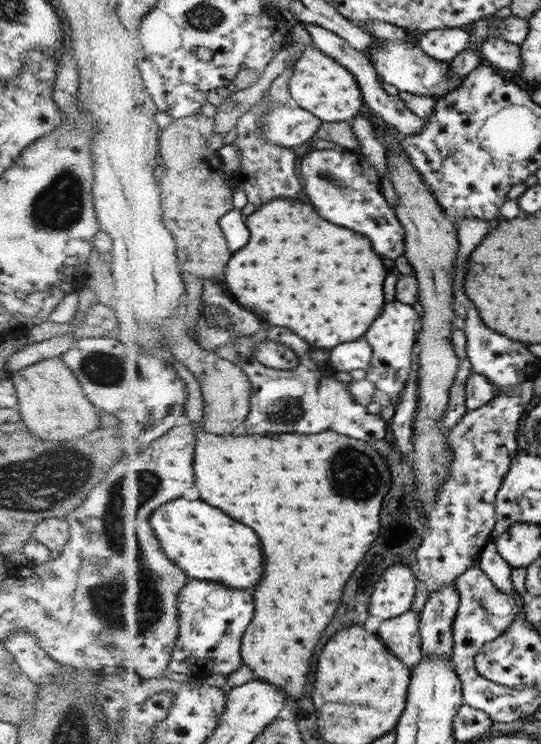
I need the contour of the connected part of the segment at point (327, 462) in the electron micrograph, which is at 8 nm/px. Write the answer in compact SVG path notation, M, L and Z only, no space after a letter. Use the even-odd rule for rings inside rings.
M179 359L175 360L174 367L186 380L189 391L191 392L191 401L189 402L188 420L199 426L199 441L195 462L195 477L197 480L197 488L202 492L202 498L218 508L222 508L224 512L230 512L230 516L234 516L236 520L242 520L244 524L250 524L252 528L258 528L258 534L262 536L262 544L266 546L266 580L262 580L262 584L258 586L255 600L257 603L257 615L254 622L249 628L245 636L243 644L243 657L245 664L254 672L255 678L266 679L268 682L275 684L279 689L287 692L294 700L302 698L306 692L306 686L310 682L310 674L312 670L312 658L314 652L320 650L318 644L324 636L324 632L328 630L328 626L332 624L332 620L336 618L338 608L342 606L344 594L346 594L346 586L352 580L354 572L358 570L358 566L362 564L362 560L366 558L366 554L370 552L370 548L374 546L374 540L380 532L380 504L382 498L388 494L390 490L390 472L388 472L388 461L384 460L374 448L373 443L364 439L355 439L351 436L343 435L334 430L328 429L317 435L302 436L302 434L272 434L272 436L250 436L250 434L240 434L242 438L234 438L232 435L217 435L204 429L206 425L205 412L205 396L202 384L197 376Z

